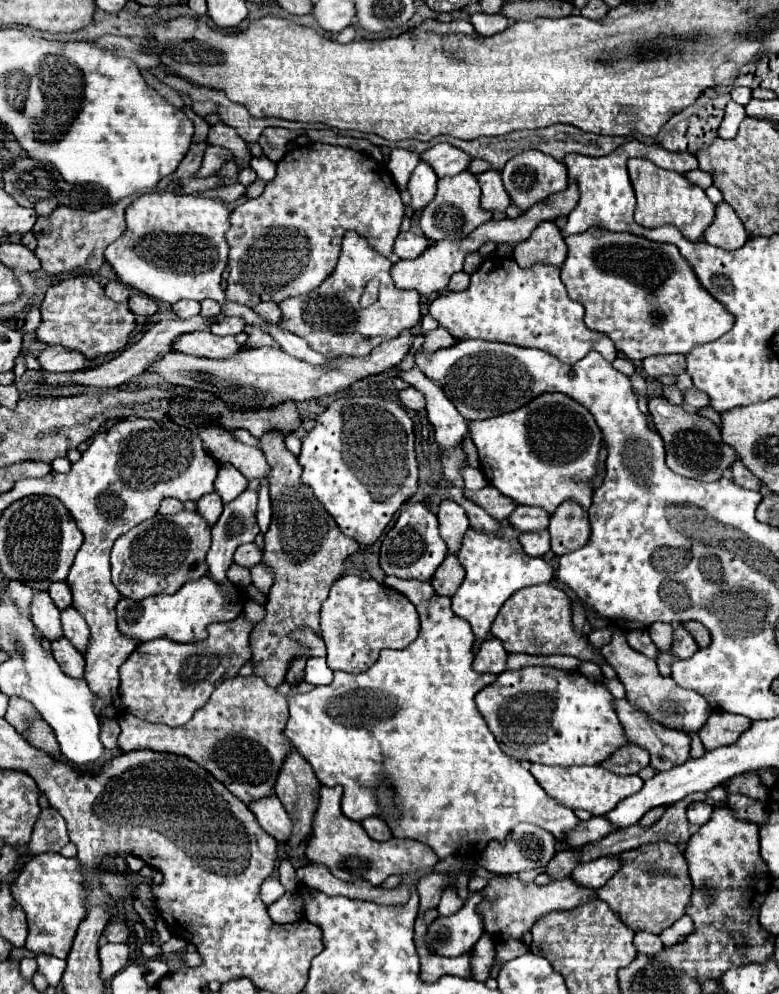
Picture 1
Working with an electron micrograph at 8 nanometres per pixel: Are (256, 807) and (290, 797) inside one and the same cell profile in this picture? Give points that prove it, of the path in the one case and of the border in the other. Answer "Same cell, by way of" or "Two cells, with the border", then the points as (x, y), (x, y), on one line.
Two cells, with the border (274, 794), (286, 809), (293, 824), (292, 837), (287, 845)

